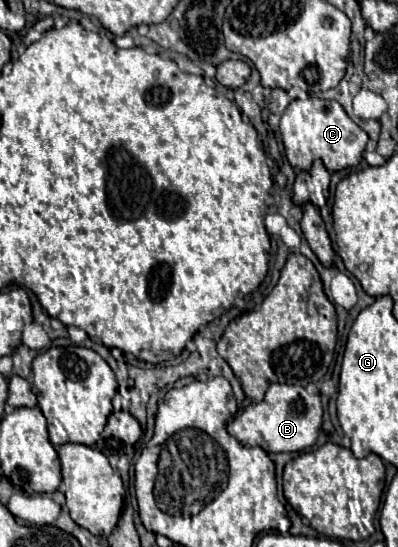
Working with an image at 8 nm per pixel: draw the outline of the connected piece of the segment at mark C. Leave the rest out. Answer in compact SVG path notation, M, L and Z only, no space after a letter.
M304 98L292 100L282 114L280 134L286 150L286 158L294 168L308 170L316 158L324 162L330 172L358 166L368 142L368 134L348 118L344 108L336 100Z

